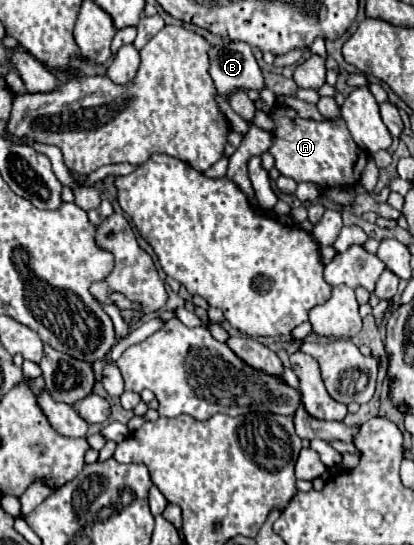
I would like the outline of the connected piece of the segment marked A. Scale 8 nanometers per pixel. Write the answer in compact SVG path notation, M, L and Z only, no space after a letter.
M275 106L269 112L269 118L275 124L275 130L271 132L273 144L269 148L269 154L275 158L275 168L283 176L293 178L297 184L313 182L321 188L359 184L369 154L367 152L363 154L363 150L355 144L343 118L323 120L323 122L305 120L289 106Z

